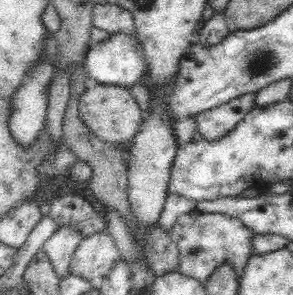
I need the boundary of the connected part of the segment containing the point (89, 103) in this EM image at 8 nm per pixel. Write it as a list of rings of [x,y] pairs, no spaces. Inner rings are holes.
[[[91,83],[80,93],[76,103],[80,121],[101,141],[124,149],[125,143],[137,135],[142,125],[141,109],[131,96],[129,88]]]

